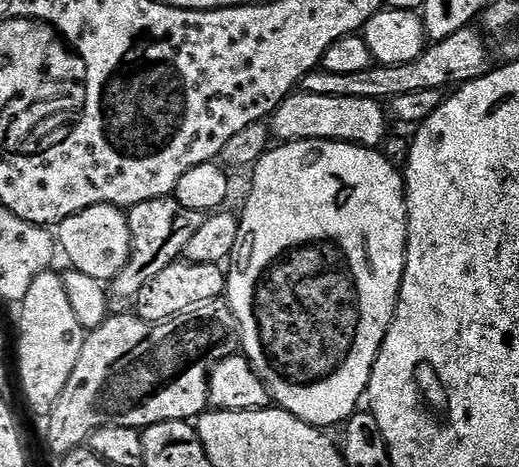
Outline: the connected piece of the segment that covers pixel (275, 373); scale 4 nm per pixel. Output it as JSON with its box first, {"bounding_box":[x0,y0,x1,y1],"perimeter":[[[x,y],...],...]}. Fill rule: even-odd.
{"bounding_box":[227,139,409,429],"perimeter":[[[304,139],[270,146],[252,168],[251,174],[253,192],[250,193],[245,208],[239,211],[237,247],[231,256],[233,272],[230,270],[227,275],[229,308],[235,313],[235,321],[241,330],[240,350],[269,390],[269,398],[276,406],[313,427],[330,429],[336,423],[344,424],[358,410],[357,402],[366,398],[371,369],[397,311],[397,298],[405,272],[405,242],[409,236],[405,177],[395,165],[391,165],[391,161],[387,161],[380,150],[361,147],[358,143],[340,143],[334,139]]]}

